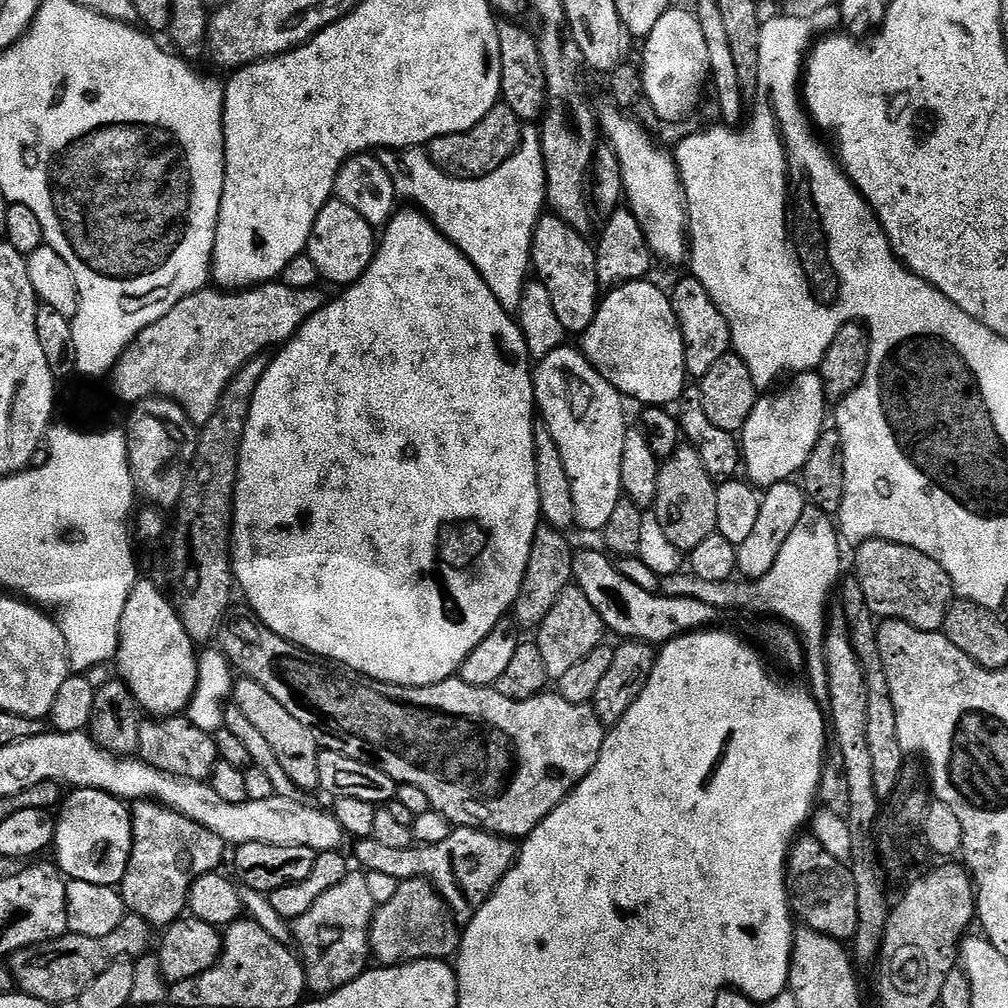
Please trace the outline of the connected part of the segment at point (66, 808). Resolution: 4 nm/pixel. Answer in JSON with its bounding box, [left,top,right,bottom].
[52,788,132,887]

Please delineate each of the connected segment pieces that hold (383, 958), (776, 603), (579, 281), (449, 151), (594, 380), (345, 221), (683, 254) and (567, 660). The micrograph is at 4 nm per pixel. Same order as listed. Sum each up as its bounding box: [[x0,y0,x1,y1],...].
[[368,880,461,966],[659,506,840,709],[532,214,602,334],[426,102,522,180],[534,346,626,533],[306,198,378,286],[598,110,689,264],[534,586,606,682]]

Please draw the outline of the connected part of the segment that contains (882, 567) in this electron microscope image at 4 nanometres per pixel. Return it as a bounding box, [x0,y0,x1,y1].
[855,540,954,632]

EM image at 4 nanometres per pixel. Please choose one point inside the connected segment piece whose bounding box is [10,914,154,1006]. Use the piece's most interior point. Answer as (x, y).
(58, 971)

